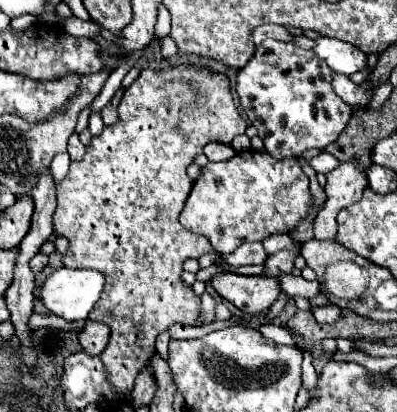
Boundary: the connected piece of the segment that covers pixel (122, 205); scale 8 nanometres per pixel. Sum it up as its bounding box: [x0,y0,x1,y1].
[54,65,246,393]

